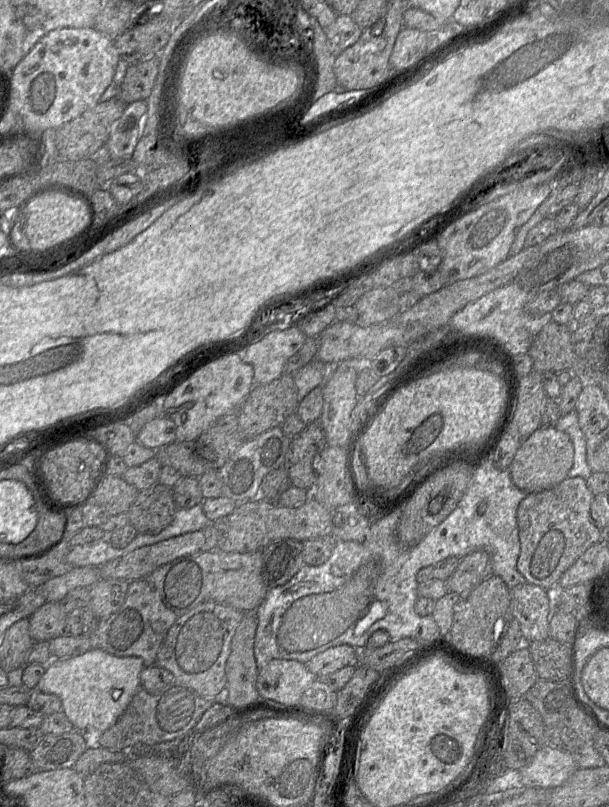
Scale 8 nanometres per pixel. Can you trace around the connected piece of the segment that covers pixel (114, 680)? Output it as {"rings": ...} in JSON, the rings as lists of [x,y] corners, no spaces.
{"rings":[[[92,648],[89,651],[75,656],[71,658],[66,658],[66,659],[61,659],[61,660],[52,660],[45,668],[45,672],[43,676],[41,677],[37,689],[39,689],[41,692],[45,694],[50,694],[50,695],[55,695],[58,697],[62,703],[62,711],[68,718],[68,720],[72,723],[74,726],[75,730],[79,730],[83,733],[88,733],[90,735],[90,739],[92,740],[92,735],[96,735],[98,733],[102,733],[109,728],[111,728],[117,721],[118,719],[122,716],[122,714],[125,712],[127,709],[128,705],[132,701],[133,697],[137,693],[137,691],[142,688],[140,685],[140,673],[144,669],[144,663],[143,660],[139,657],[135,656],[128,656],[128,657],[116,657],[113,655],[110,655],[100,649],[95,649]]]}

